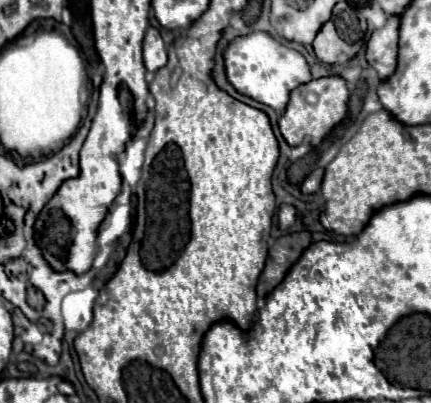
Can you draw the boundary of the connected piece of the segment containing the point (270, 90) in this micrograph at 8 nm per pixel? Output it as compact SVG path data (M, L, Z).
M262 31L244 35L244 37L236 37L230 43L224 59L226 59L228 81L236 87L236 91L240 91L260 103L270 105L280 115L286 109L290 91L312 79L308 63L298 51L284 47L280 41L276 41L274 37L270 37L268 33L262 33Z

